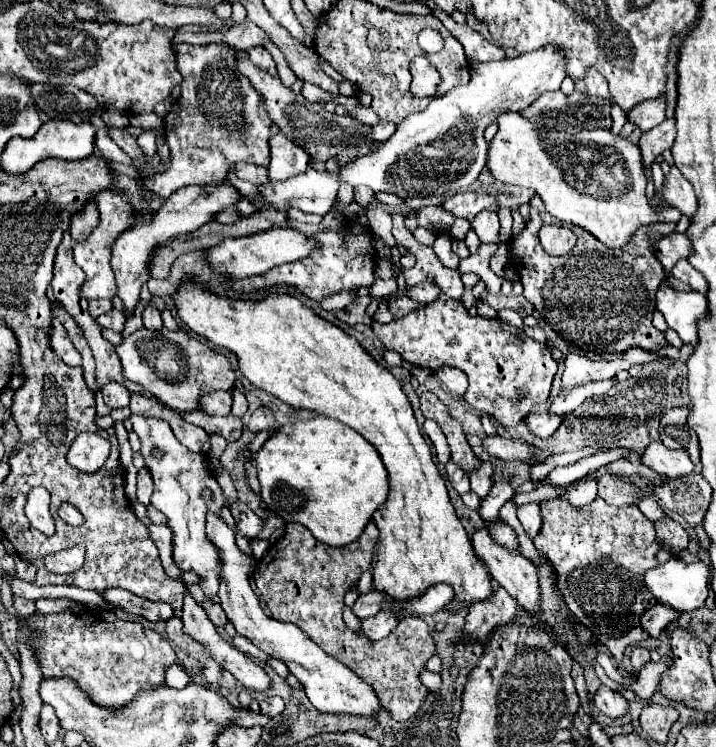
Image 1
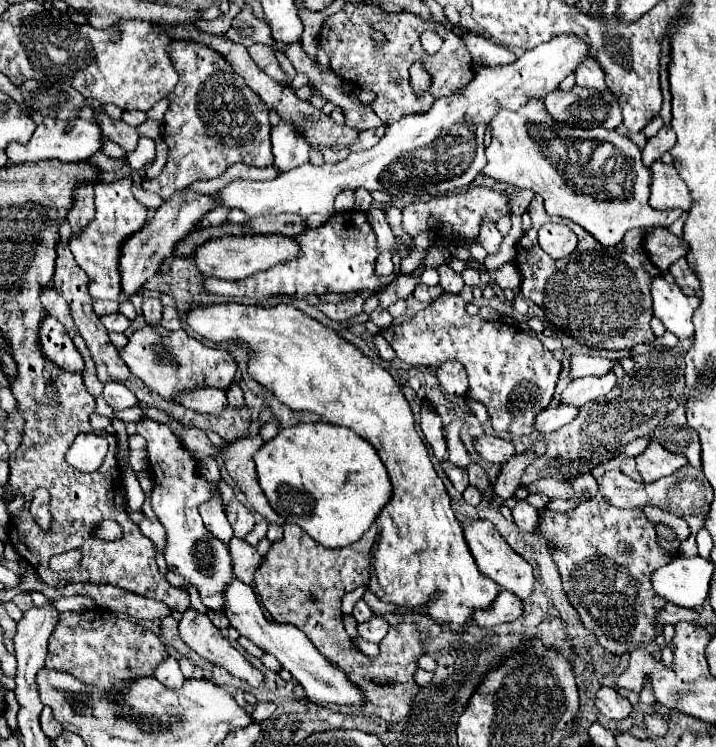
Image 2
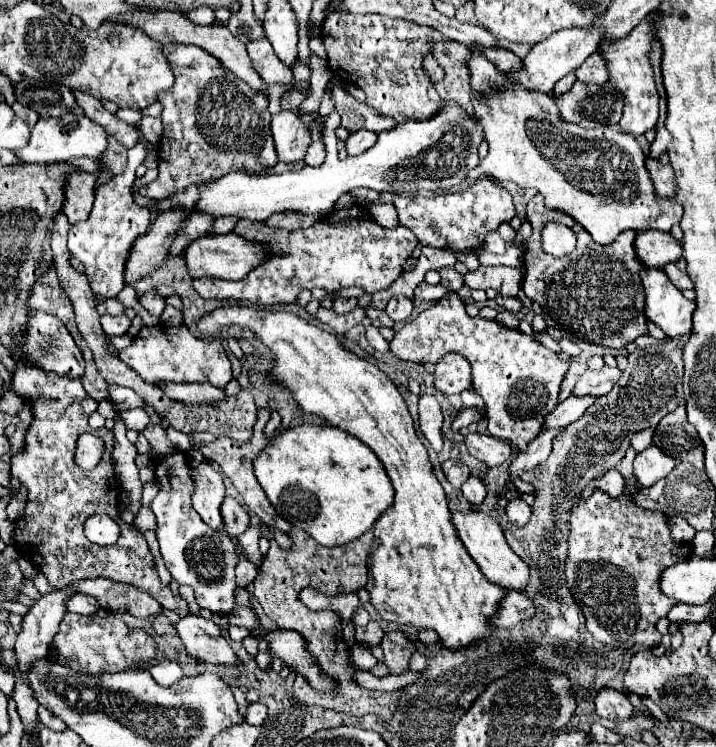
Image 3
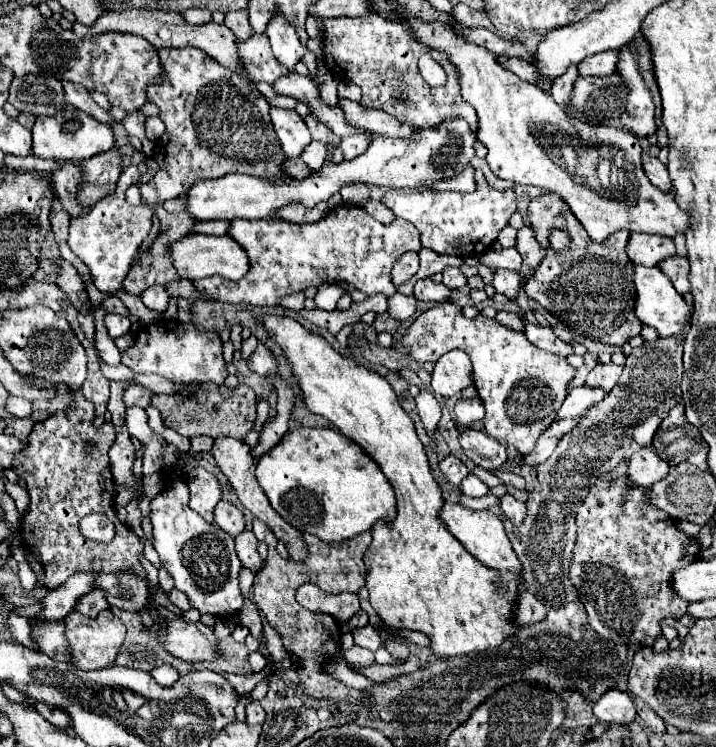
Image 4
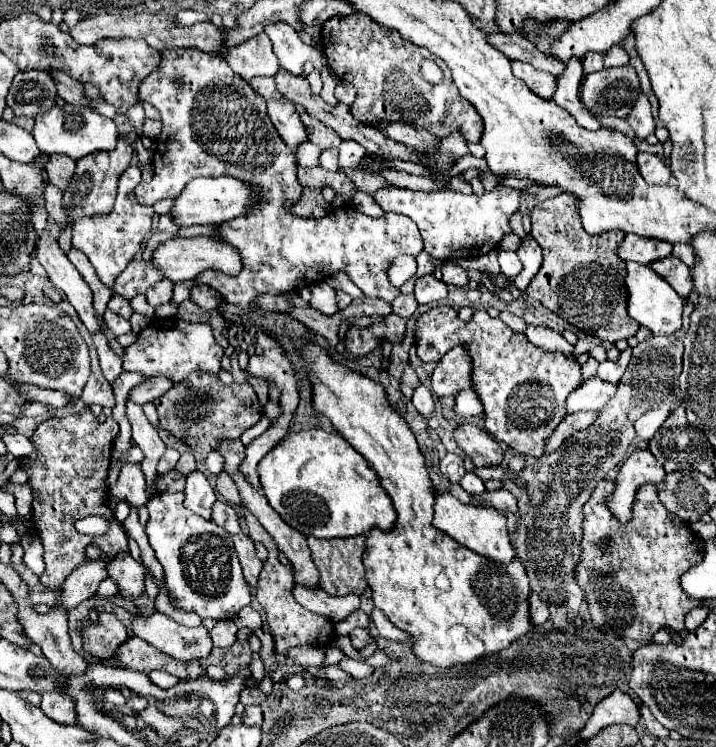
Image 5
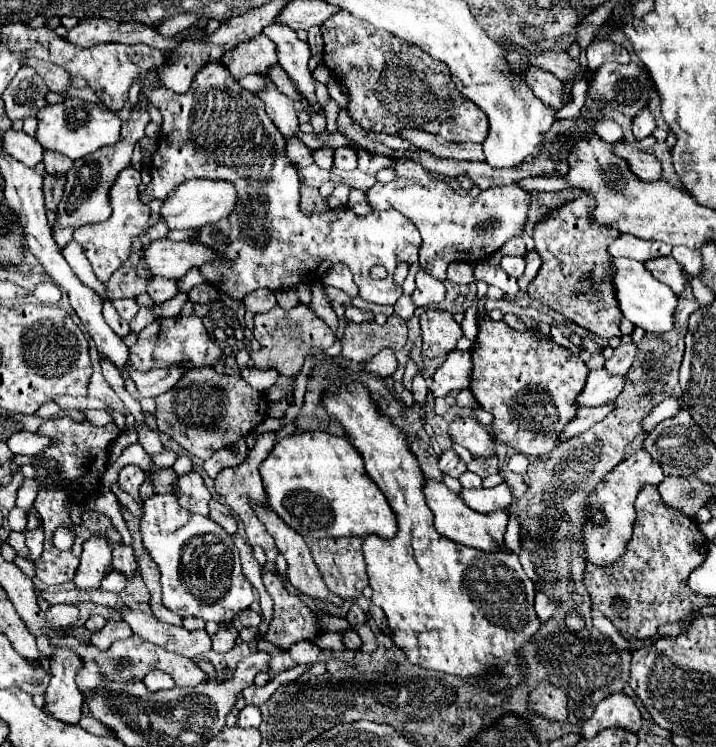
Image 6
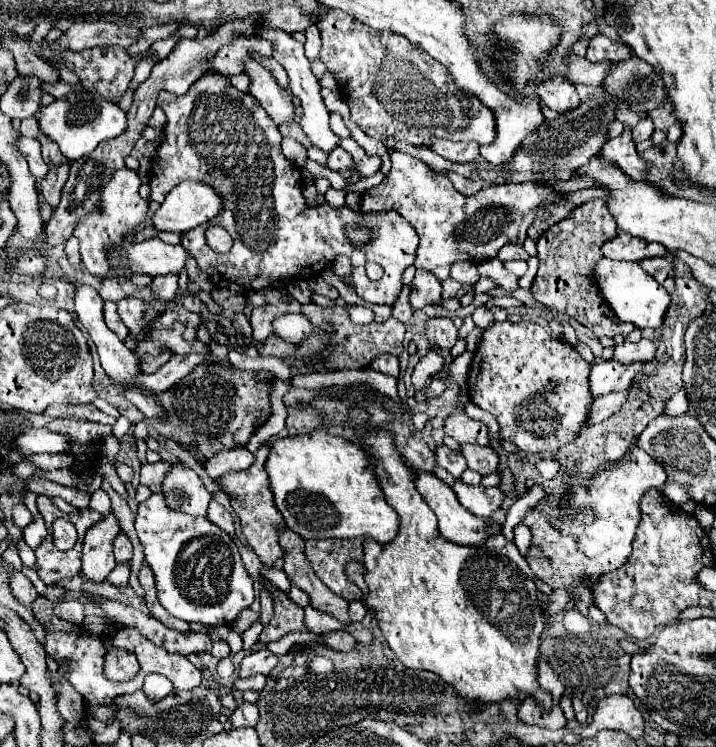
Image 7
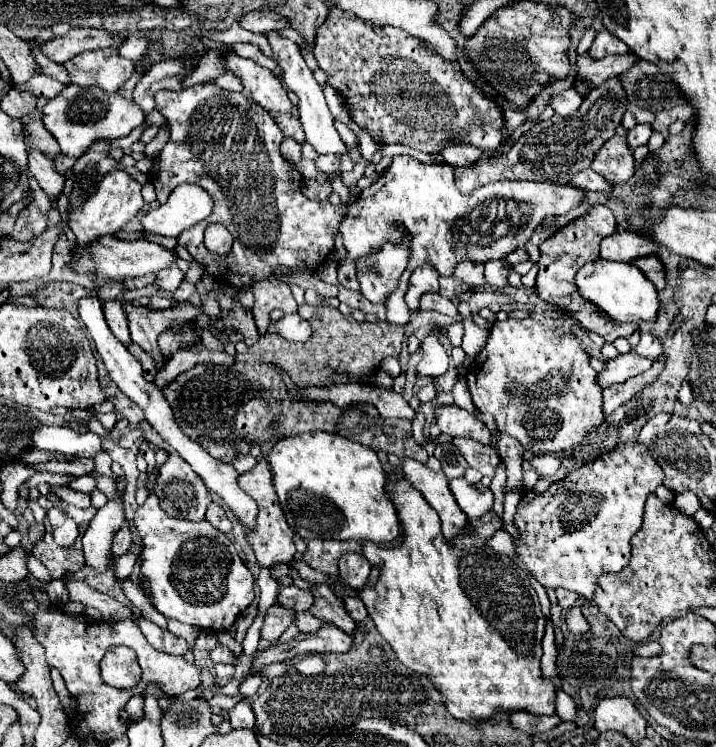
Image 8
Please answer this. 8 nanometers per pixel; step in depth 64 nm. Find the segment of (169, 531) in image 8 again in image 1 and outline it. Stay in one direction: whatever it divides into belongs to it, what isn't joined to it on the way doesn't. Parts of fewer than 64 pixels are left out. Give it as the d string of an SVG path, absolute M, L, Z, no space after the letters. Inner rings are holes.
M132 414L130 422L134 426L134 432L142 440L142 456L146 462L146 468L152 474L154 480L154 494L152 494L152 506L158 508L168 516L168 526L174 532L174 560L180 566L180 570L192 570L204 578L202 590L206 596L210 596L212 602L218 602L216 590L218 590L218 574L220 574L220 562L218 562L218 552L214 544L206 538L206 514L214 512L220 514L224 506L224 492L216 478L210 472L210 458L206 454L196 454L190 452L186 446L178 442L178 438L172 434L172 428L168 422L158 420L158 418L148 418L142 414ZM152 448L160 448L164 452L162 460L152 458ZM202 488L210 488L214 492L214 500L206 504L200 498Z

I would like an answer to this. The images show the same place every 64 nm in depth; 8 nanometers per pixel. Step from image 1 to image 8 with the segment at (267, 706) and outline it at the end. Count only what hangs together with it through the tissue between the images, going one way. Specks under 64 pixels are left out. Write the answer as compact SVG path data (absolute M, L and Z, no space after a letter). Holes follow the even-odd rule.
M240 700L230 712L230 724L232 728L254 728L256 724L256 716L254 716L254 710L248 702Z

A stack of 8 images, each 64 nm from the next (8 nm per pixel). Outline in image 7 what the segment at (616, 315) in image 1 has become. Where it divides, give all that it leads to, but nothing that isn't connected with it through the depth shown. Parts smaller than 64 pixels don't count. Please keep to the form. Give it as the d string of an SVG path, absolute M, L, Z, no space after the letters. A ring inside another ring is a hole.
M588 200L586 204L574 208L564 220L544 230L536 242L540 268L532 284L534 298L552 310L566 312L570 318L590 328L598 338L616 334L626 336L634 330L632 324L622 324L612 310L608 310L604 298L596 294L596 286L588 282L588 270L592 270L592 266L596 266L596 262L602 258L602 244L614 236L616 222L604 206L604 200Z

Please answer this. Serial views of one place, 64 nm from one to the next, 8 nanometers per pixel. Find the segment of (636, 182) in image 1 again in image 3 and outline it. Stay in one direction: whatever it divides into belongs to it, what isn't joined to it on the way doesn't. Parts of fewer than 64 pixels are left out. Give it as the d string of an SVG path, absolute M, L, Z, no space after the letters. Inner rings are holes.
M472 52L468 60L470 70L470 84L472 84L472 96L474 96L474 114L478 116L484 138L490 144L488 156L480 162L476 168L470 170L467 181L474 183L480 176L492 176L498 180L510 180L518 184L520 188L534 188L538 194L544 196L544 202L550 210L560 210L568 216L572 216L584 230L590 232L590 236L598 244L612 244L620 232L626 228L632 230L664 230L668 232L674 222L680 220L680 204L662 200L658 202L654 196L652 180L648 178L648 170L644 166L644 152L640 150L636 138L632 134L620 132L612 126L598 126L598 128L580 128L576 124L564 122L560 118L560 112L554 104L554 98L540 92L530 92L520 86L506 84L504 72L500 72L486 56ZM492 88L500 88L498 92L492 92ZM478 94L490 94L488 106L482 106L476 98ZM584 154L598 154L596 166L592 170L584 168Z

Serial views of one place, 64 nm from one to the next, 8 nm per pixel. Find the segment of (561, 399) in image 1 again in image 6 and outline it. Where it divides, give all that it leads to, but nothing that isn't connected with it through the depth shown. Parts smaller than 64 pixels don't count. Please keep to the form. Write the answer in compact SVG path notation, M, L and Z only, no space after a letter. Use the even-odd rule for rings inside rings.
M620 344L614 350L614 356L604 362L604 370L608 370L610 374L626 374L636 356L636 350L636 344Z

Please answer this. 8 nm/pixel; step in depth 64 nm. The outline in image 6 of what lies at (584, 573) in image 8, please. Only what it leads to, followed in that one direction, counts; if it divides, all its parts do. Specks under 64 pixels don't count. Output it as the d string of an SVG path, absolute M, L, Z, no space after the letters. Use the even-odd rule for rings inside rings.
M646 450L634 452L630 458L620 462L620 466L616 466L612 472L608 472L606 478L596 486L594 494L588 500L592 506L596 506L598 510L602 510L606 514L608 522L604 526L594 526L594 528L590 526L590 522L586 522L584 538L582 538L584 558L588 558L590 562L594 562L598 566L616 562L624 554L626 542L632 538L632 524L636 520L634 500L636 500L638 492L642 490L644 484L660 484L662 480L664 480L662 466L656 460L652 460L652 456Z

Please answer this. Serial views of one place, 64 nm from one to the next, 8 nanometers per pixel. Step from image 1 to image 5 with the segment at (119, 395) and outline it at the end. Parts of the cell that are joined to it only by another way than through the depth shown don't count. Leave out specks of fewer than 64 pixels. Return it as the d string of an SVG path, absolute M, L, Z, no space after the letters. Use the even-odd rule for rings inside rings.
M162 376L150 378L148 382L134 386L134 388L130 390L130 396L128 396L128 398L130 398L134 404L144 406L144 404L148 404L148 402L160 398L170 386L172 386L172 382L170 382L168 378L162 378Z

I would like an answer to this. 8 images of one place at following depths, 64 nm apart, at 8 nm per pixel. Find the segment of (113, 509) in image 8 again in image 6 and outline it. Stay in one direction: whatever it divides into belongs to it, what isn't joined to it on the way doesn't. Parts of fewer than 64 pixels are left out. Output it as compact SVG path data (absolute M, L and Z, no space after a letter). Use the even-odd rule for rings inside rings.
M92 536L84 544L80 566L72 578L78 590L96 590L100 580L112 572L112 550L102 536Z

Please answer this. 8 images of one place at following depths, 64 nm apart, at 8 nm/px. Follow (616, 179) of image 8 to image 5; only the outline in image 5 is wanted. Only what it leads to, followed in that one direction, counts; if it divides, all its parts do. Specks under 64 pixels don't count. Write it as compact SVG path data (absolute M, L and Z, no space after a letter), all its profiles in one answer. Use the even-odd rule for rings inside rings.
M638 152L638 170L648 184L667 184L672 177L669 166L648 152Z

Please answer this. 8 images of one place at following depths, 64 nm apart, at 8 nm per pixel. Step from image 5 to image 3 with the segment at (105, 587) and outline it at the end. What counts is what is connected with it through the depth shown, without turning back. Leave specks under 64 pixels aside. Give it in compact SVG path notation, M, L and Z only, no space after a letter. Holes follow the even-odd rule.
M74 594L74 596L66 602L66 608L68 608L70 612L78 612L78 614L92 614L92 612L96 612L100 606L98 606L98 602L96 602L92 596Z

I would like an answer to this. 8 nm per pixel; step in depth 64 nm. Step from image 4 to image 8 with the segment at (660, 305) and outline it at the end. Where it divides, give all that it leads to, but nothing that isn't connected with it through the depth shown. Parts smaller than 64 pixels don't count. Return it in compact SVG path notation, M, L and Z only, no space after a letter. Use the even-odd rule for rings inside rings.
M594 260L580 268L576 274L576 284L580 294L602 308L618 322L654 322L660 310L660 296L656 286L644 278L644 272L632 262L610 262L610 260Z

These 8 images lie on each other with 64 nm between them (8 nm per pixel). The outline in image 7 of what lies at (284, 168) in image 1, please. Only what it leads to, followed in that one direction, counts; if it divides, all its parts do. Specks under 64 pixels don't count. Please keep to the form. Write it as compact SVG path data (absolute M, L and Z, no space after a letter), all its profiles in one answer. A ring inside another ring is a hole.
M246 62L246 72L250 76L250 94L262 104L268 116L280 126L294 120L294 106L290 92L282 90L272 74L258 62Z

